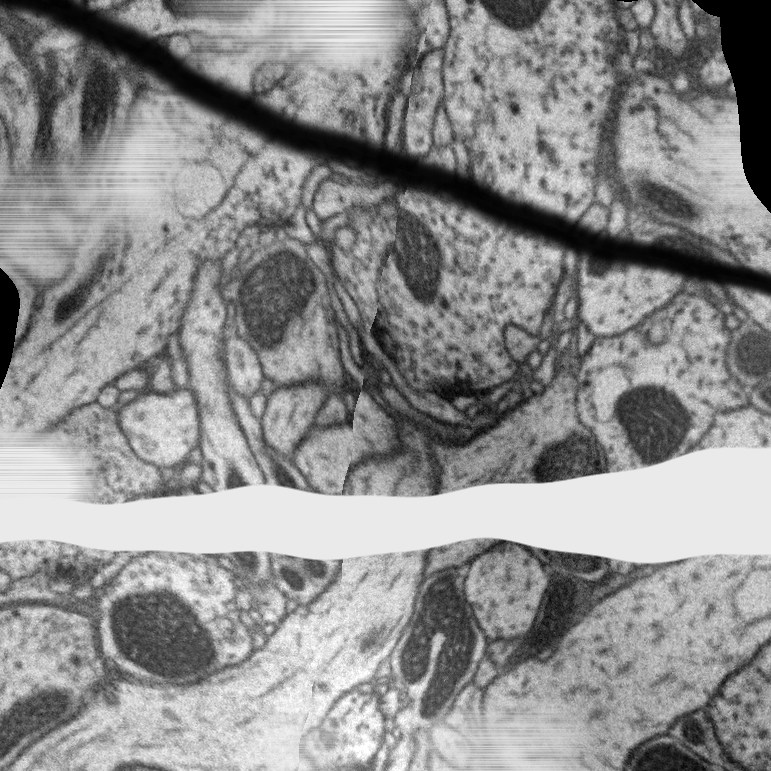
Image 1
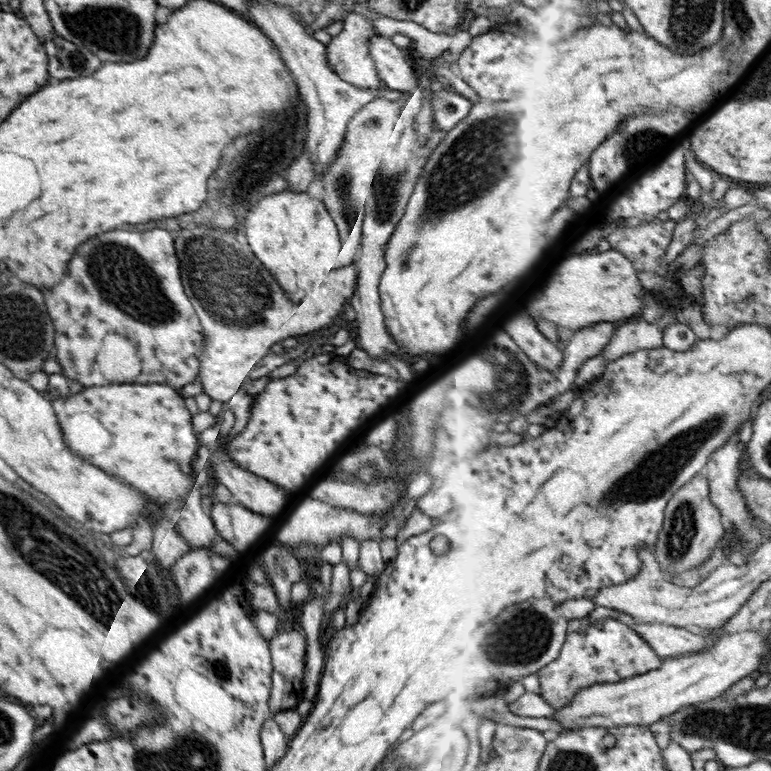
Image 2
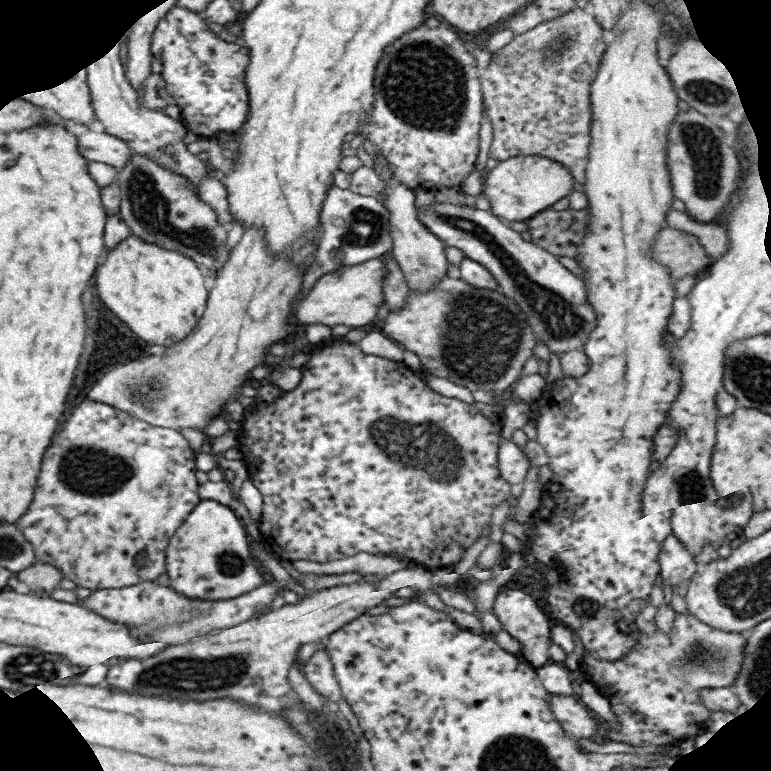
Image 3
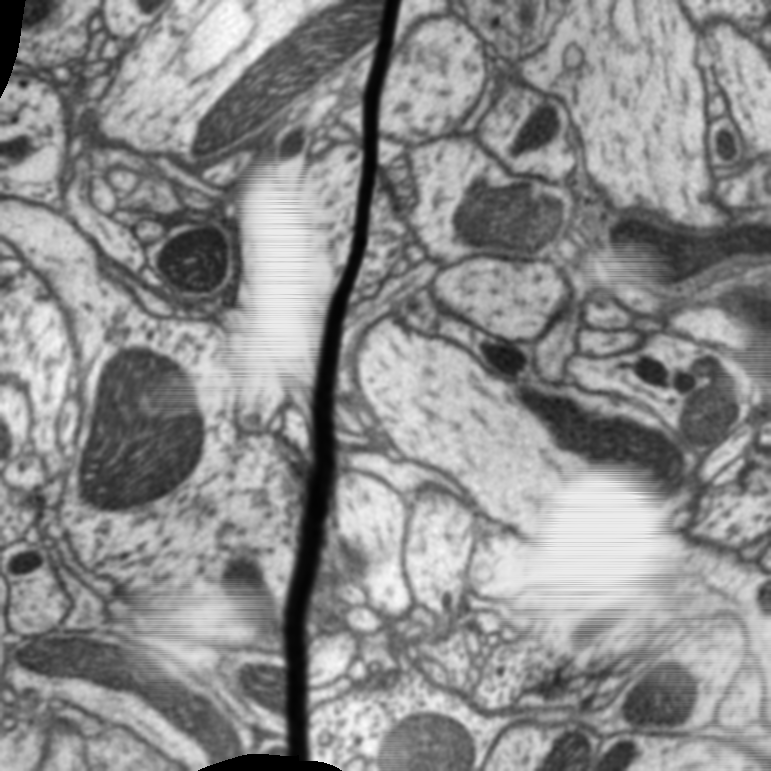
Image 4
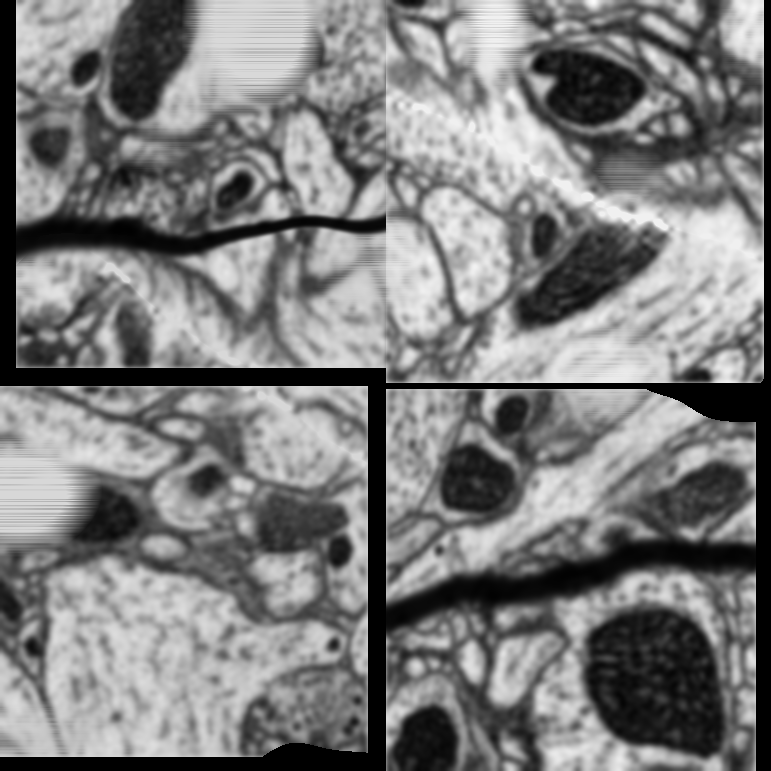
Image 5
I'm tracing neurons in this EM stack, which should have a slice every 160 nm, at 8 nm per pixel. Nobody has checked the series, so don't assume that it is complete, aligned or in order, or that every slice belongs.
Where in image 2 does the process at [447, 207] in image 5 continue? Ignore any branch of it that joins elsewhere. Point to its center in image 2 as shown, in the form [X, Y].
[19, 424]

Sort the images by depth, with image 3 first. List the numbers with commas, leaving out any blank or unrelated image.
3, 1, 2, 4, 5

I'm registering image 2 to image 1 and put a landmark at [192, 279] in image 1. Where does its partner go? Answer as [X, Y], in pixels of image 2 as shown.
[585, 416]

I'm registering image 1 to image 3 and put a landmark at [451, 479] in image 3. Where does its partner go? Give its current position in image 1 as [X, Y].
[382, 228]

